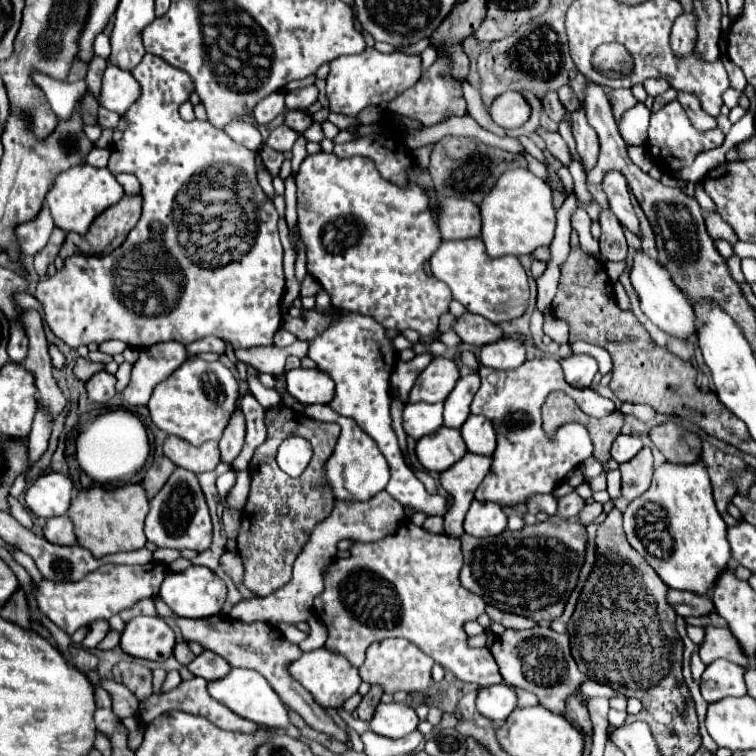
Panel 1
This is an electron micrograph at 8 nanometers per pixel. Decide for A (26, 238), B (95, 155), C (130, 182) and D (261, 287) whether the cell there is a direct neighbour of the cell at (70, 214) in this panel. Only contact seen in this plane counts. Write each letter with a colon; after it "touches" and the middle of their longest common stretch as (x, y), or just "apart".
A: touches (50, 214)
B: touches (95, 166)
C: touches (121, 184)
D: touches (111, 171)

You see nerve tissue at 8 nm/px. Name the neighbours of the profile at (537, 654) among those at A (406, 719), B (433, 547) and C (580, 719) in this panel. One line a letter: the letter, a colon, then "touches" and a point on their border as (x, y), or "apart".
A: apart
B: touches (496, 664)
C: touches (571, 697)

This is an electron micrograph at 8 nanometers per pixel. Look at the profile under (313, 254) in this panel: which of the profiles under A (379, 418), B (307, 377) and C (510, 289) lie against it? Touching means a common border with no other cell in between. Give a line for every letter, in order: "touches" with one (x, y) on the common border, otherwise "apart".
A: touches (365, 315)
B: apart
C: touches (445, 285)

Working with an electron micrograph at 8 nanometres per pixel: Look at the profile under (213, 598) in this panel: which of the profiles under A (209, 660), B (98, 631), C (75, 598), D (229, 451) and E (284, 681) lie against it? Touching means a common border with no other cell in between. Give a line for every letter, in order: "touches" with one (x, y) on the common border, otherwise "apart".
A: apart
B: apart
C: touches (162, 583)
D: apart
E: touches (189, 618)

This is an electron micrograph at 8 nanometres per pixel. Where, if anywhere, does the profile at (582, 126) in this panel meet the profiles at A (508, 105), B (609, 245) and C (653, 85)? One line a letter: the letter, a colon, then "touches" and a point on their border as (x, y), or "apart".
A: apart
B: apart
C: apart

